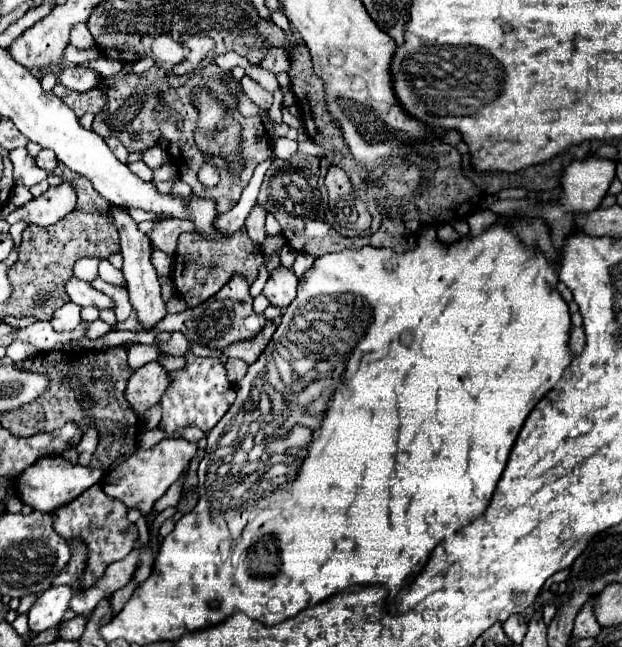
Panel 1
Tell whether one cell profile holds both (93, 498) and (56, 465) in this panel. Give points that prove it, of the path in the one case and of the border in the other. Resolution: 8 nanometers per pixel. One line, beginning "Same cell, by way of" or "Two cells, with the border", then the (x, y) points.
Two cells, with the border (51, 513), (67, 504), (67, 502), (75, 500), (77, 496), (80, 496), (80, 493), (85, 492), (91, 486), (102, 483)

